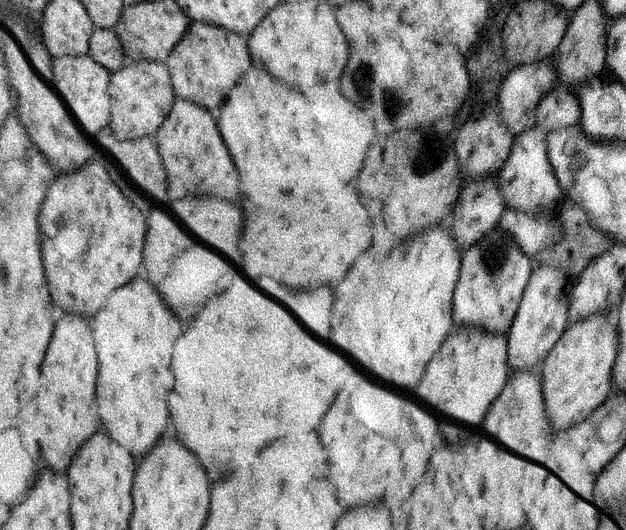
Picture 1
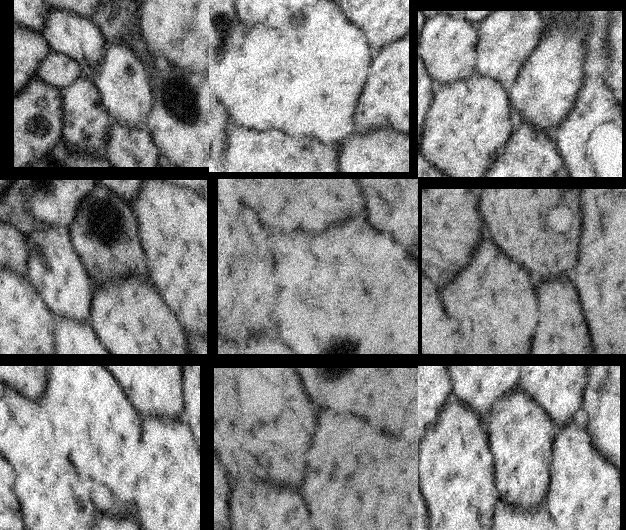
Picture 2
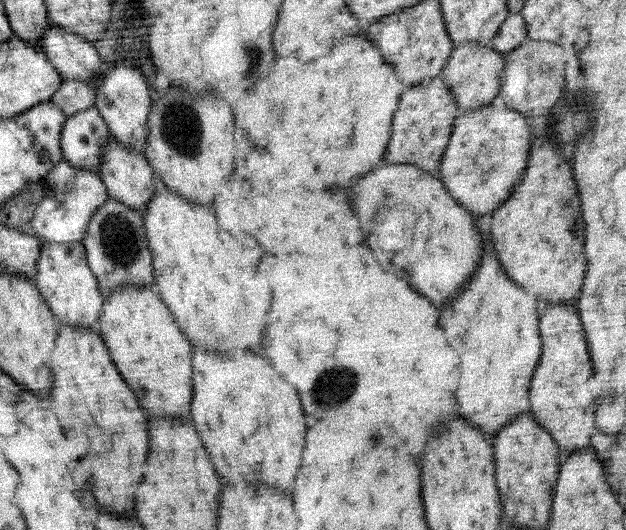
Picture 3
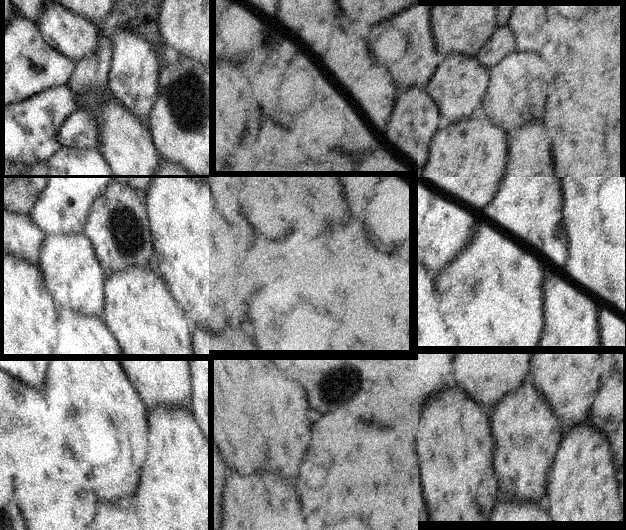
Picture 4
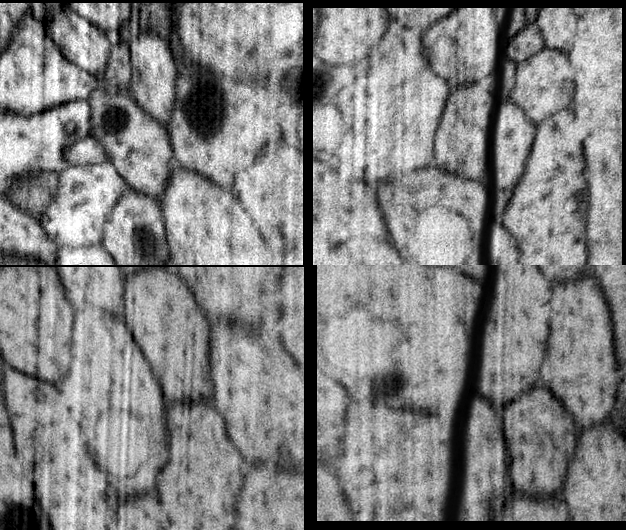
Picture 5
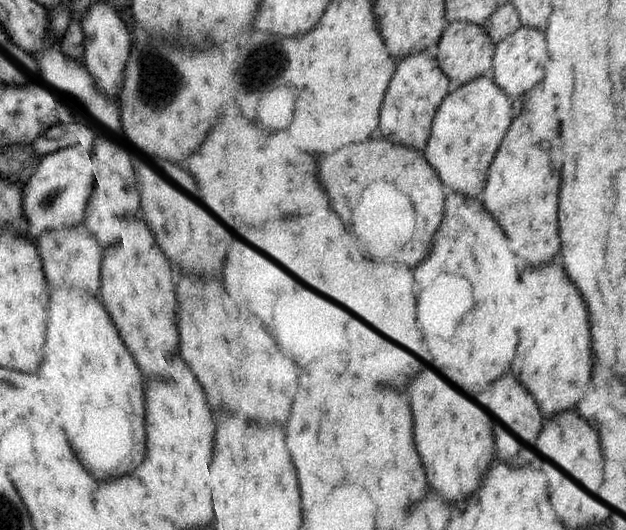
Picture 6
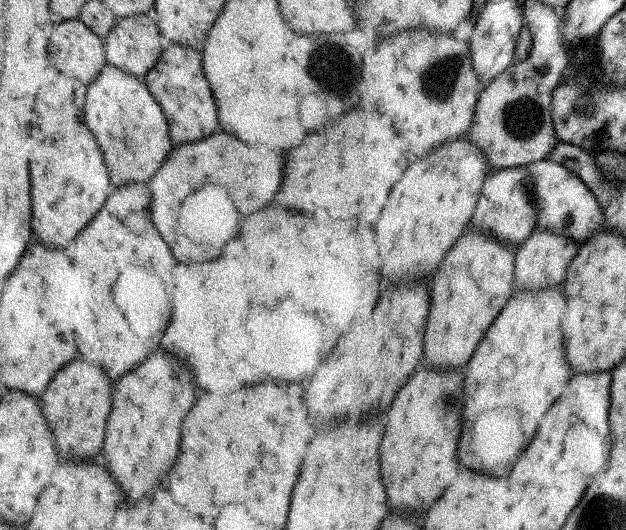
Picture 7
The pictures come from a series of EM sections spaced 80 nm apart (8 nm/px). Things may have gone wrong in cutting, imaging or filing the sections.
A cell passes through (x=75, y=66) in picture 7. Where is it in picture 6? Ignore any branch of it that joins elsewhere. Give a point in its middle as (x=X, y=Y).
(x=521, y=61)

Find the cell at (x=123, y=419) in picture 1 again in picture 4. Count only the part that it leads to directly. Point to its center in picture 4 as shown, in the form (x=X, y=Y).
(x=496, y=297)

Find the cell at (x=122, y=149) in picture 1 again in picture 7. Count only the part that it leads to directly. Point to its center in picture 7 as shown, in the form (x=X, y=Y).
(x=129, y=128)

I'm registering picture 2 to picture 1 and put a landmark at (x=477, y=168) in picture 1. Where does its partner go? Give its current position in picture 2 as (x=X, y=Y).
(x=137, y=124)

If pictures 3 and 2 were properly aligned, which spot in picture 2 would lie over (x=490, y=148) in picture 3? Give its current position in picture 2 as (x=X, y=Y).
(x=466, y=113)

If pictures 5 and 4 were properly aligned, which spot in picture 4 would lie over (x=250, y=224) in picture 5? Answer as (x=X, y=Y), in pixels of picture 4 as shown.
(x=214, y=201)

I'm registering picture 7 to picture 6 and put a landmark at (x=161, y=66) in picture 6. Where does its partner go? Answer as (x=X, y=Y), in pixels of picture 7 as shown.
(x=434, y=74)

